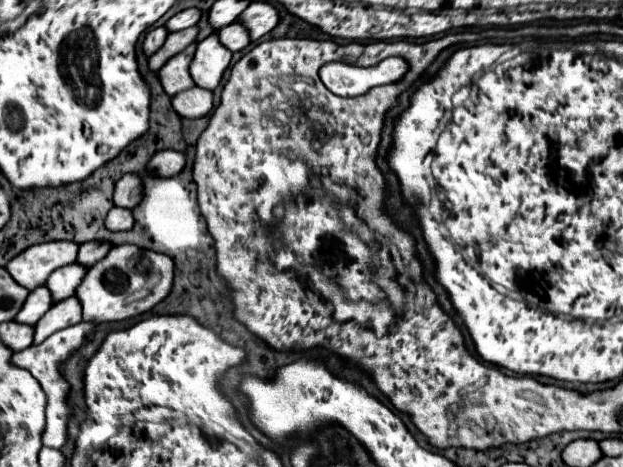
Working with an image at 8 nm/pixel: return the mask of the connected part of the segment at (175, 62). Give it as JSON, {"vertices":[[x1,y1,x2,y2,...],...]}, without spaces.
{"vertices":[[196,43,186,47,186,51,168,59,168,63,158,71,162,87,168,95,176,95,180,91,194,87,194,79,190,75,190,63,194,59,194,53,196,53]]}

